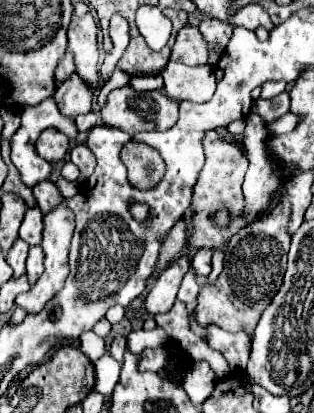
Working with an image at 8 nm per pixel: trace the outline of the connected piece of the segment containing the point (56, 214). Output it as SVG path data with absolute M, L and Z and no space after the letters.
M60 203L52 213L44 215L44 239L42 239L42 249L44 249L44 273L40 279L32 285L30 291L20 293L16 297L16 305L24 307L28 313L38 313L64 285L64 279L68 277L68 253L70 253L70 241L74 233L74 213L68 209L66 203Z

